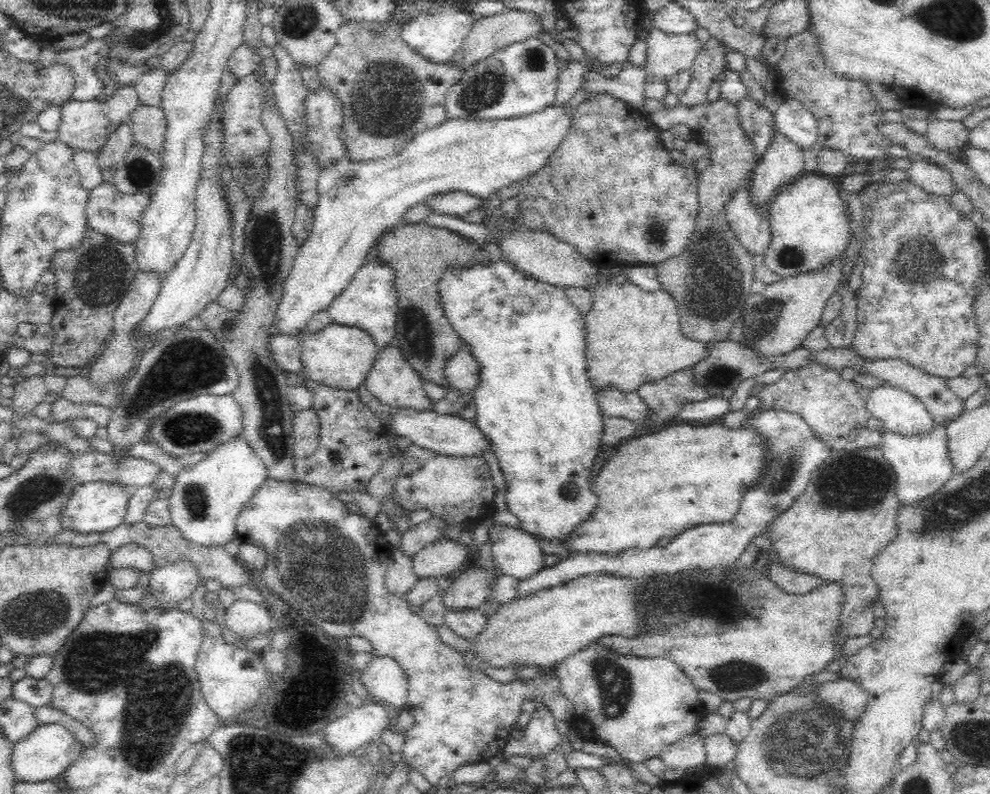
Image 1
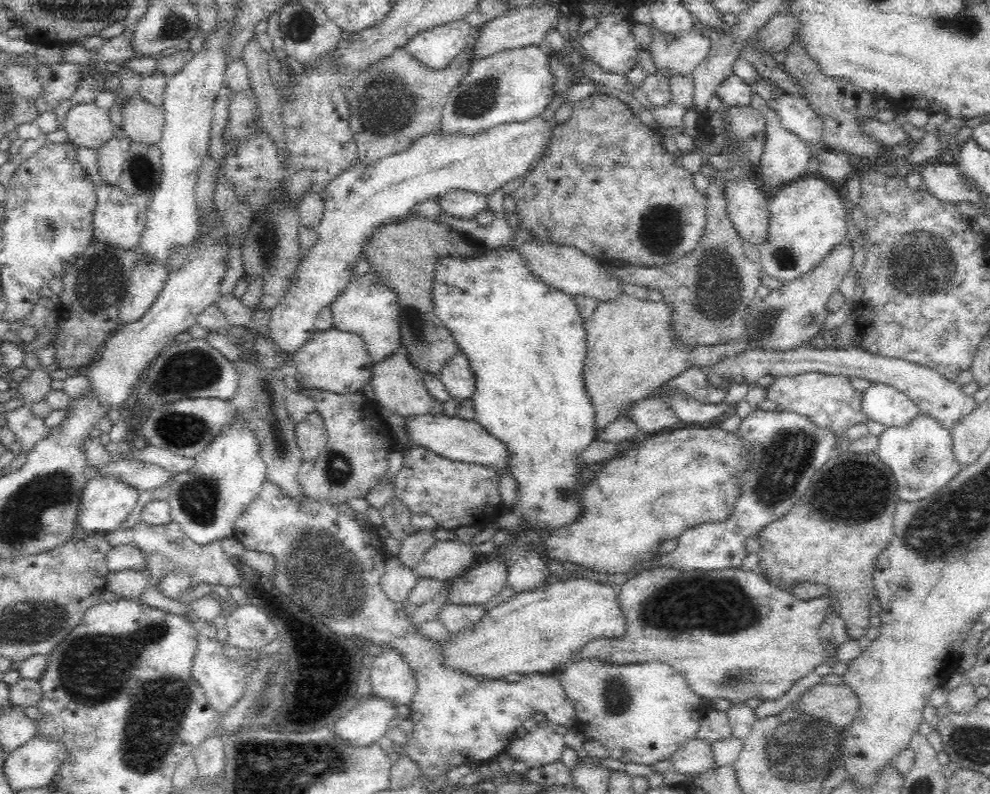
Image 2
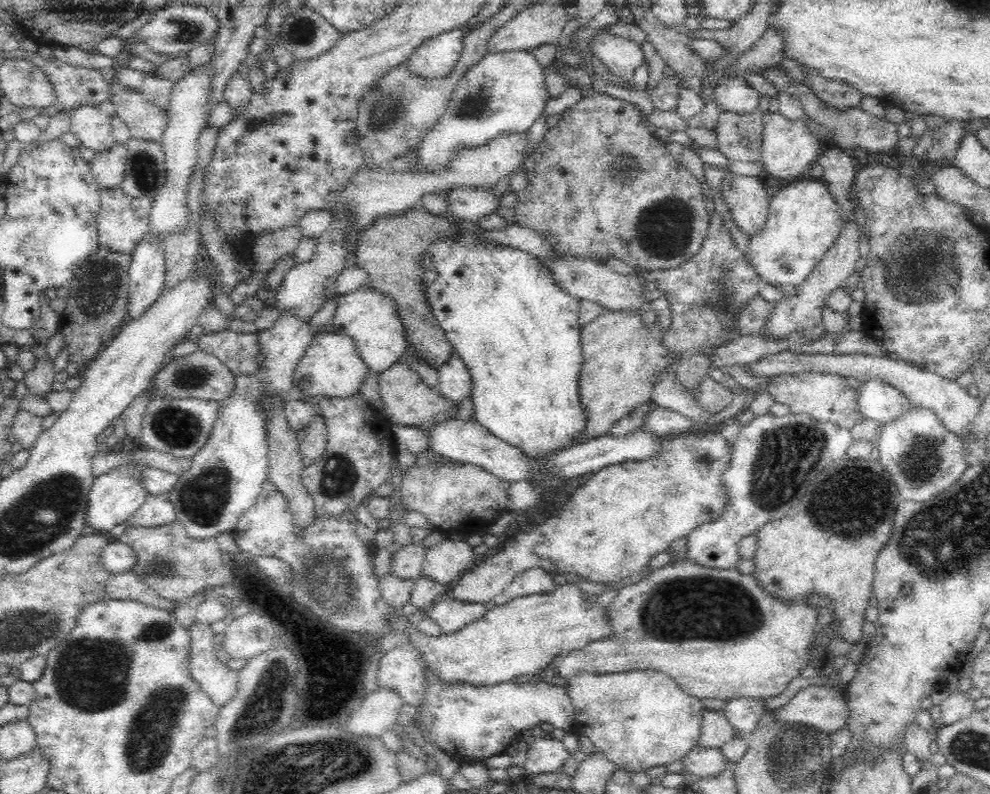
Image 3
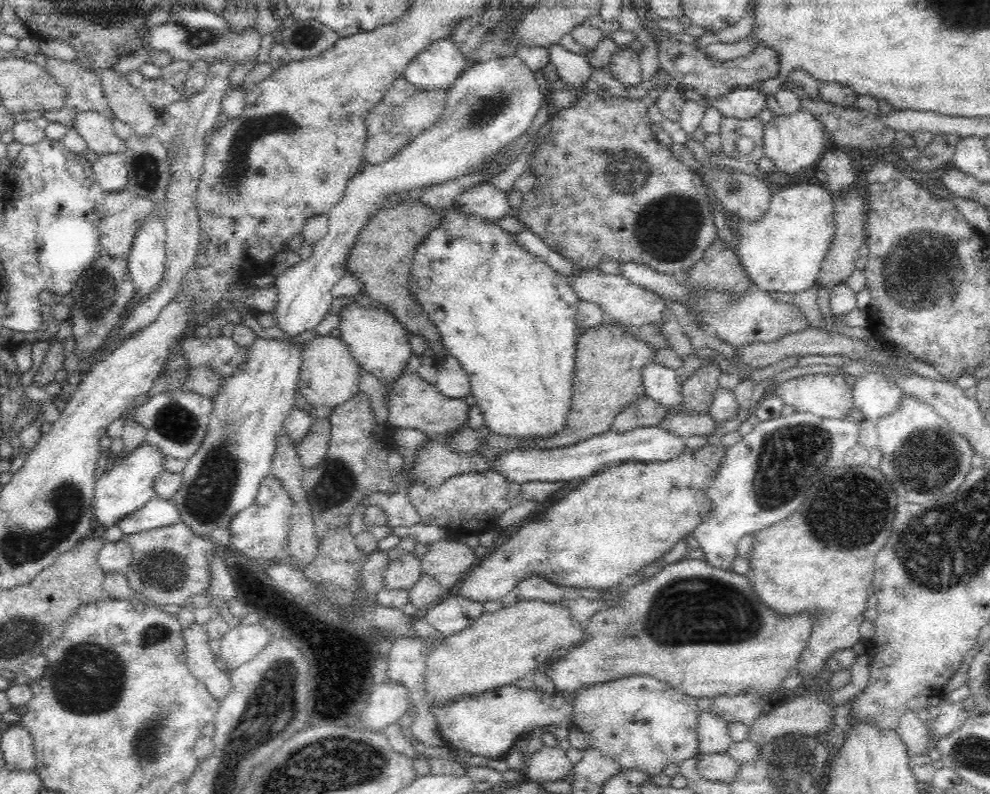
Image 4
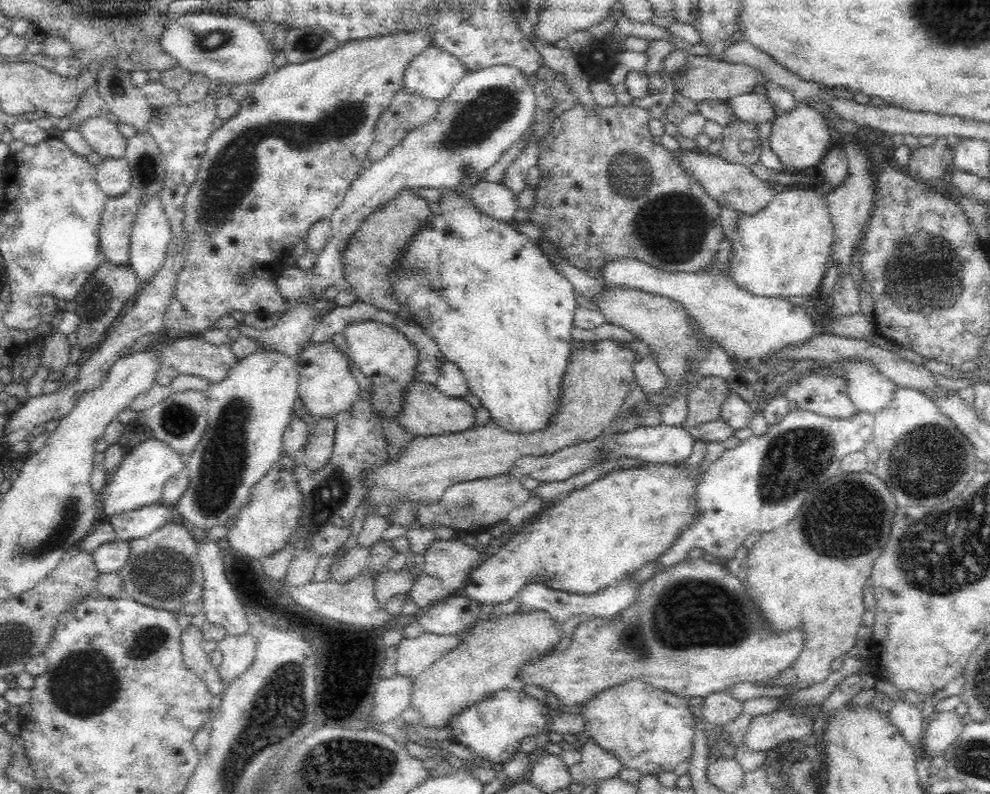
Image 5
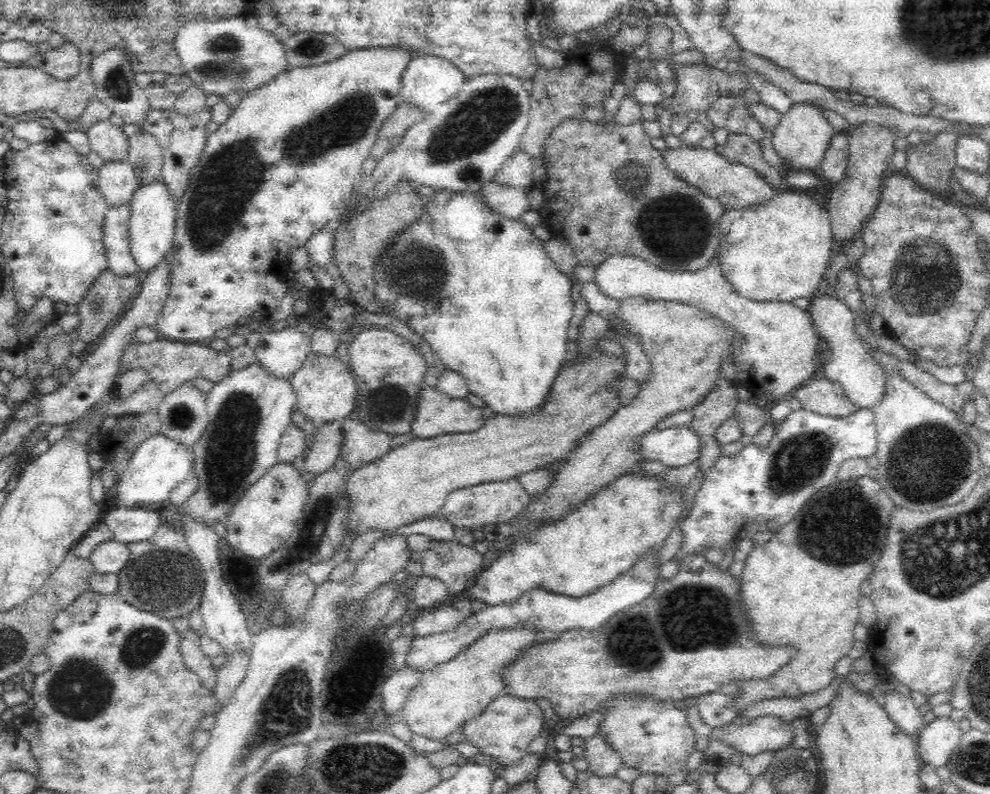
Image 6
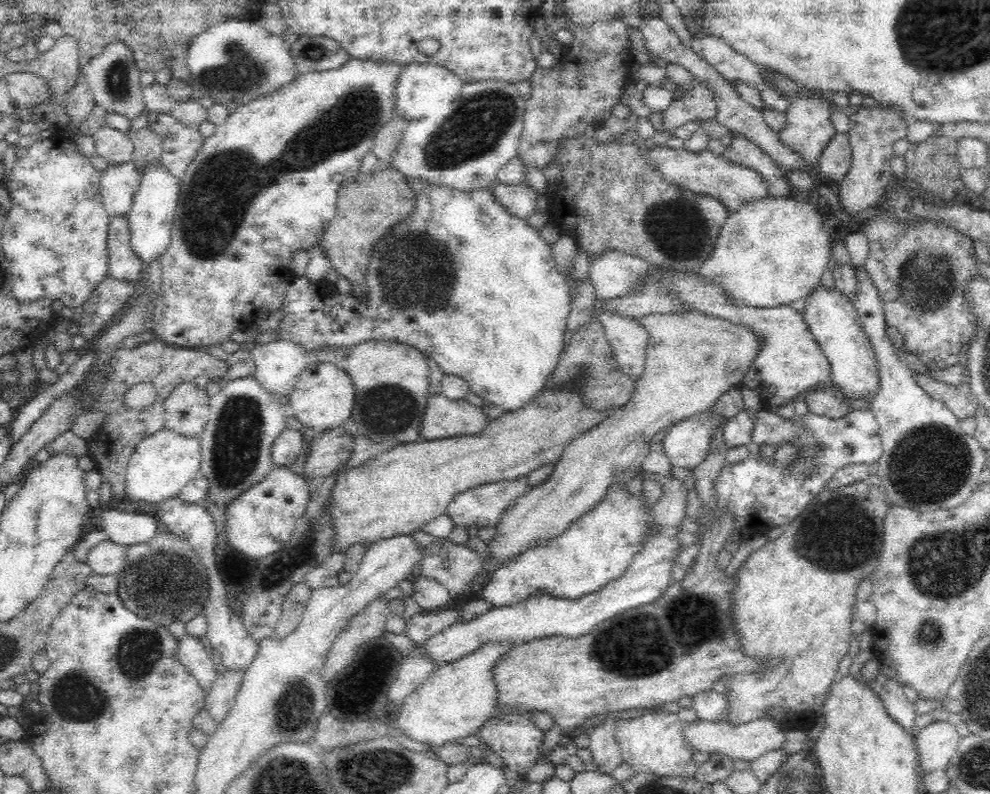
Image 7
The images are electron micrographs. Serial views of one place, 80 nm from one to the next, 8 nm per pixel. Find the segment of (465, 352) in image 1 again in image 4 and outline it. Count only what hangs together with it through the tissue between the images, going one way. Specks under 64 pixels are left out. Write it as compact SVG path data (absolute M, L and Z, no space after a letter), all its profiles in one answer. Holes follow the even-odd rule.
M447 356L437 365L438 372L434 386L443 396L462 399L471 394L470 379L456 357Z

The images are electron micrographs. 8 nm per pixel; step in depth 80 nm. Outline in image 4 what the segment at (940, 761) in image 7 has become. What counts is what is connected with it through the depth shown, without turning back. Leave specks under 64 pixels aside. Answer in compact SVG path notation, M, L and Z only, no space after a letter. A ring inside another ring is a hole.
M944 701L939 704L940 713L929 722L930 736L932 745L940 738L952 734L958 730L960 725L968 718L971 713L966 711L962 701Z

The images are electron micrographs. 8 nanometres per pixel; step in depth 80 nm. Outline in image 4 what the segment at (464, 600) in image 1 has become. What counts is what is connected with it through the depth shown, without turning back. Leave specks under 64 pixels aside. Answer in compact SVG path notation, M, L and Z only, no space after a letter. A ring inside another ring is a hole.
M704 444L696 450L688 448L686 445L678 456L674 456L671 459L665 461L650 461L649 463L636 463L635 461L628 461L606 467L591 477L587 477L584 482L580 483L574 490L571 490L561 501L547 508L540 518L534 522L528 523L516 532L508 542L499 545L497 548L491 548L489 553L484 557L483 561L474 566L474 568L464 577L464 581L458 588L457 596L466 598L474 602L490 602L492 600L499 600L503 596L506 596L507 592L510 592L511 588L514 588L518 581L521 581L524 577L527 577L530 573L538 573L542 577L546 577L550 582L556 583L562 587L574 587L576 589L589 589L593 588L601 592L606 590L613 590L622 588L626 576L632 576L636 572L642 570L644 566L656 562L658 558L662 557L664 553L675 548L680 542L684 541L687 535L690 535L698 526L702 524L704 520L708 520L712 514L714 514L714 501L710 499L708 495L708 488L714 480L714 476L718 474L722 462L724 462L724 456L726 456L726 446L722 444Z

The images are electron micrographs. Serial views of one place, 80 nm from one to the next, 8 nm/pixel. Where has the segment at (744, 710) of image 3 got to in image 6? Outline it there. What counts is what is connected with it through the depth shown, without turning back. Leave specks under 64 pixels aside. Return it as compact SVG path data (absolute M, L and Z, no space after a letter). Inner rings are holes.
M721 691L698 697L696 709L708 728L726 727L726 724L731 724L738 715L736 700Z

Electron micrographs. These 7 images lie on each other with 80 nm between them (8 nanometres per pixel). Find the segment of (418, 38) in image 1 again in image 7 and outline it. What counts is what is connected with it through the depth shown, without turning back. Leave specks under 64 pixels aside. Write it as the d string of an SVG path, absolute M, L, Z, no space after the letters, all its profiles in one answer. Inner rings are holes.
M424 62L408 64L402 69L397 78L397 112L410 120L420 120L422 116L428 116L428 104L430 102L443 102L445 106L460 96L464 81L458 78L446 65L431 64Z

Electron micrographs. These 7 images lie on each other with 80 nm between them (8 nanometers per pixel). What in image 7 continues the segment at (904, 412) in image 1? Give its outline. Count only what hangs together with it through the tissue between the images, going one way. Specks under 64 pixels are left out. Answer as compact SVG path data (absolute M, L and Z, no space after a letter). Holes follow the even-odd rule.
M836 288L815 289L805 303L805 320L828 359L832 383L852 401L872 402L880 387L880 367L864 333L855 306Z

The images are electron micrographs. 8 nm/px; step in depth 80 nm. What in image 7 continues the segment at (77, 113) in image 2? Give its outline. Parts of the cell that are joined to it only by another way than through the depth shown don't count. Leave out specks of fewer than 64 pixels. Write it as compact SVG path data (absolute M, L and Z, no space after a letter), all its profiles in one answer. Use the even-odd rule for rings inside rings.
M104 123L92 135L95 154L104 158L108 165L128 162L133 155L133 144L129 134L121 132Z

